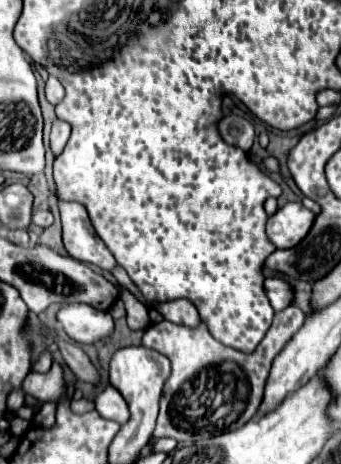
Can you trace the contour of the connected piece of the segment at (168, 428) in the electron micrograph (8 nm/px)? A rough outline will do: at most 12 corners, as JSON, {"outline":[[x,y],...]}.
{"outline":[[275,313],[253,353],[203,323],[151,325],[173,367],[155,437],[243,427],[305,313]]}

